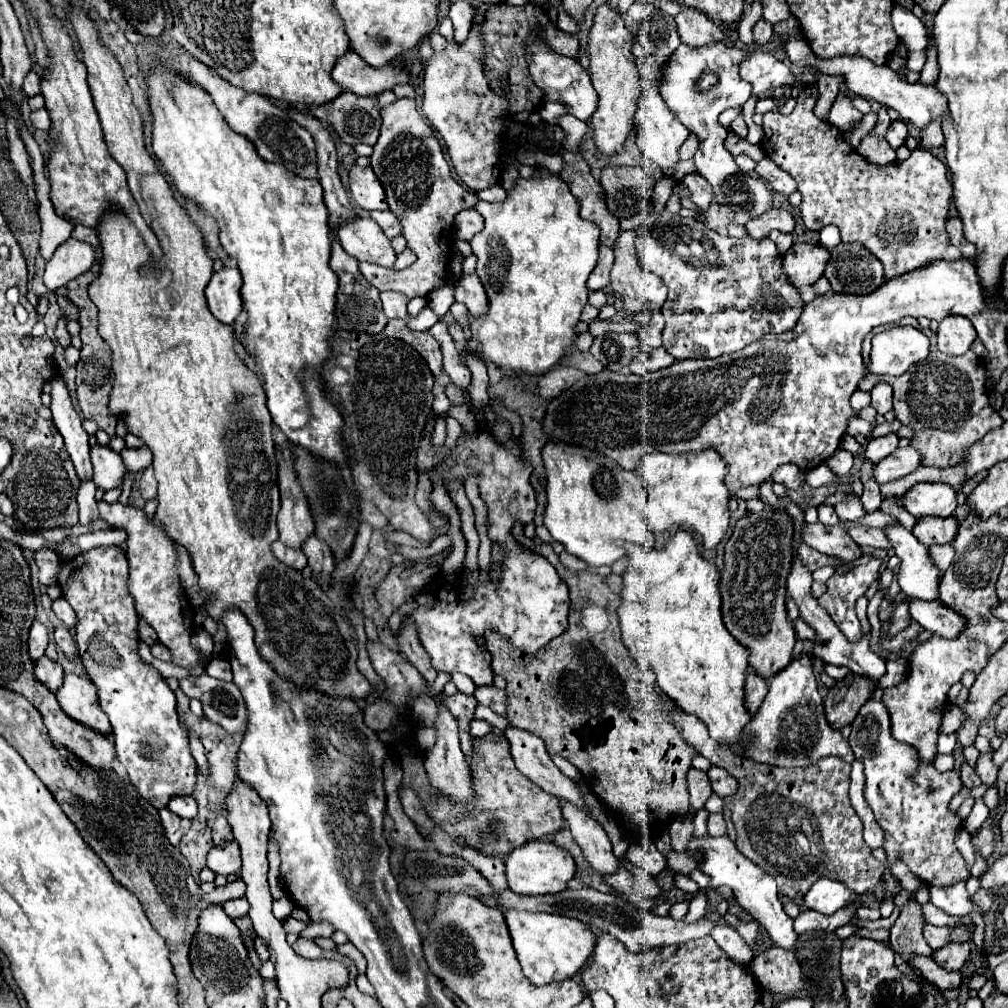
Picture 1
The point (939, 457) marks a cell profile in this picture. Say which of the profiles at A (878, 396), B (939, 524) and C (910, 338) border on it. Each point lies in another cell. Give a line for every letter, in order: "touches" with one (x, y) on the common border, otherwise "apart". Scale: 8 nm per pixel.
A: touches (892, 389)
B: apart
C: touches (904, 372)

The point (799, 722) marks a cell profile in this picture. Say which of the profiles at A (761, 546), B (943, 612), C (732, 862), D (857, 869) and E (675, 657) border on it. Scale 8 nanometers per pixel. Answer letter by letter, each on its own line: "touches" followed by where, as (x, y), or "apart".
A: touches (782, 668)
B: apart
C: apart
D: touches (796, 766)
E: touches (745, 729)

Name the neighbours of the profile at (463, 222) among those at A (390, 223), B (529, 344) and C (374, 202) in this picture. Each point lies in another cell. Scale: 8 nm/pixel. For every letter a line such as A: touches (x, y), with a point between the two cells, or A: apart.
A: apart
B: touches (484, 222)
C: apart

